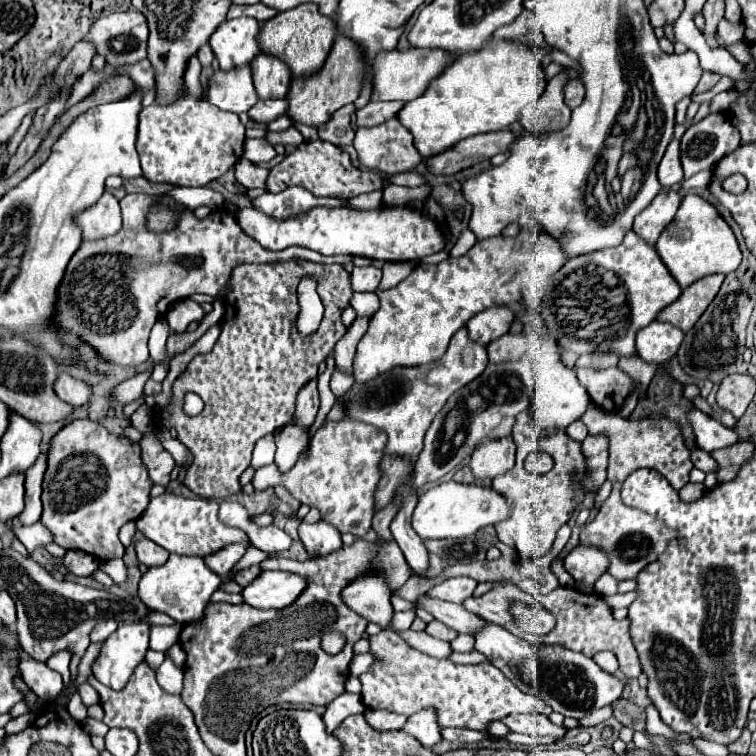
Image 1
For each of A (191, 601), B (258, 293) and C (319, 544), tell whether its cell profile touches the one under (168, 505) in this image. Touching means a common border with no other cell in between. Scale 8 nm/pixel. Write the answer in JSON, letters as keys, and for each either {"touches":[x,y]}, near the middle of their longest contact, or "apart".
{"A":{"touches":[187,555]},"B":{"touches":[206,498]},"C":"apart"}

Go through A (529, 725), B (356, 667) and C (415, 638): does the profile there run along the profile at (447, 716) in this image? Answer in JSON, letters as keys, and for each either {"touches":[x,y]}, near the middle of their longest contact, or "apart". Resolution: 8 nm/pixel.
{"A":{"touches":[518,713]},"B":{"touches":[371,666]},"C":{"touches":[418,649]}}

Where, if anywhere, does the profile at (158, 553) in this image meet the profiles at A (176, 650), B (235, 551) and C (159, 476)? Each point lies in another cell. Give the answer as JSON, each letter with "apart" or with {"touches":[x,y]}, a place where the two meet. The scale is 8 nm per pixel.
{"A":"apart","B":"apart","C":"apart"}

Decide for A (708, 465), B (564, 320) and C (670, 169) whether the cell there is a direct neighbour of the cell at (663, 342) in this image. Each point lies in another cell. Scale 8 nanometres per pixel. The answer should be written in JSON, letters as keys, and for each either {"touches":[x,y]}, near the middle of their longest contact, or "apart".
{"A":"apart","B":{"touches":[637,331]},"C":"apart"}

